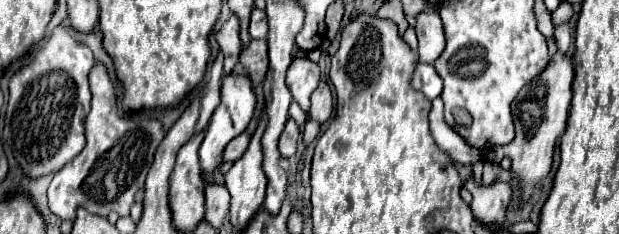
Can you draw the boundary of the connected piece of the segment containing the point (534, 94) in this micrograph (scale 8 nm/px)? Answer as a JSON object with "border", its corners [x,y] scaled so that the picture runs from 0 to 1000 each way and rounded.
{"border":[[[898,218],[892,261],[876,295],[876,312],[866,338],[853,346],[853,363],[843,372],[840,406],[827,440],[827,491],[834,543],[830,603],[821,620],[801,624],[782,662],[782,688],[795,697],[808,697],[814,671],[827,679],[827,731],[830,731],[827,791],[843,782],[847,816],[843,868],[856,850],[863,791],[872,782],[889,739],[898,594],[914,551],[914,500],[924,423],[924,346],[927,346],[924,252],[914,226]]]}

